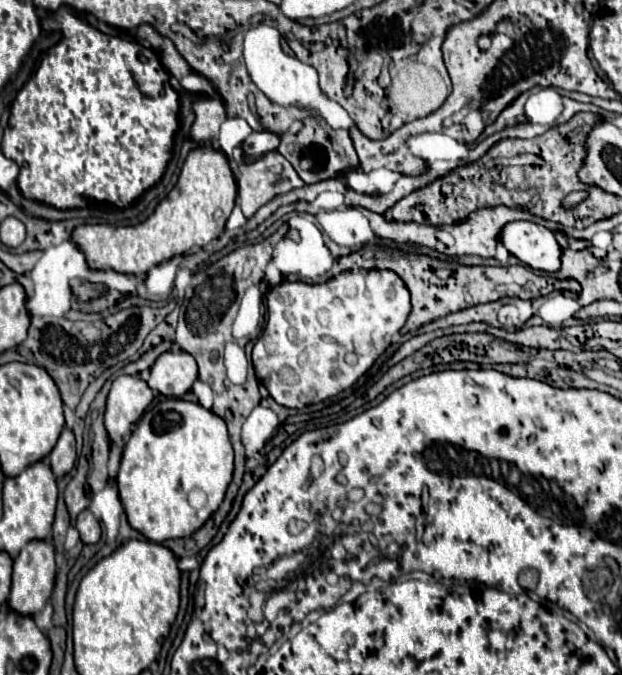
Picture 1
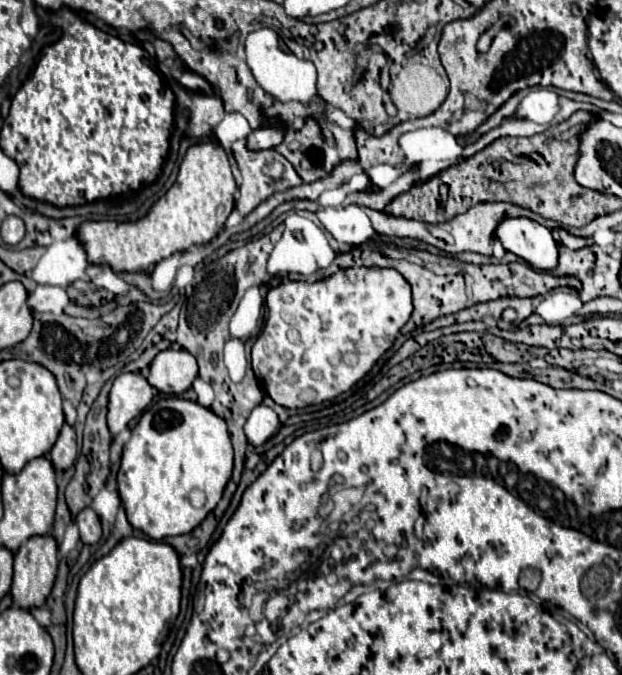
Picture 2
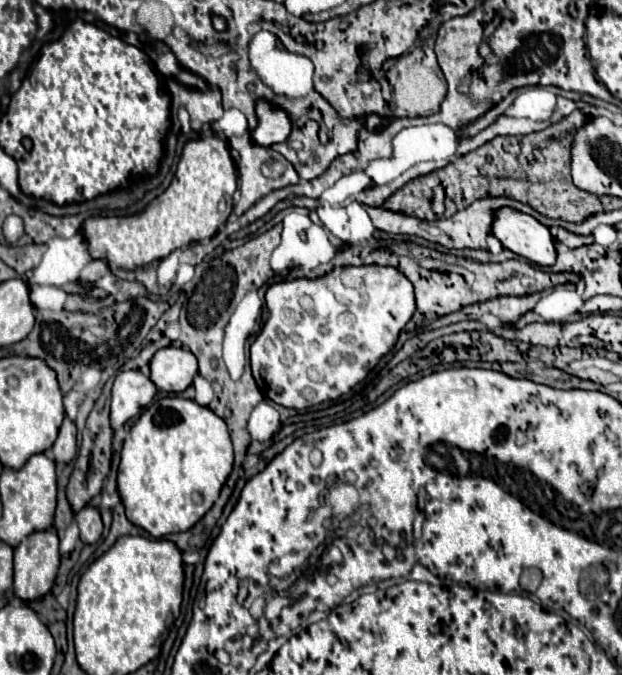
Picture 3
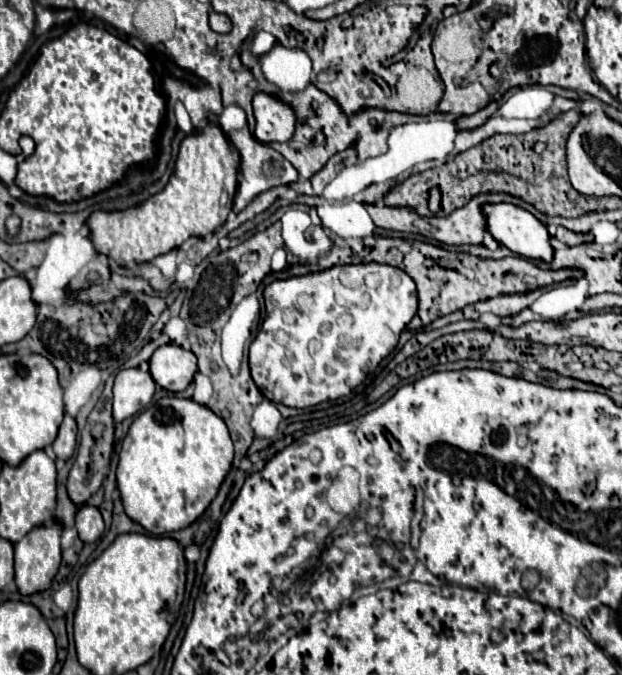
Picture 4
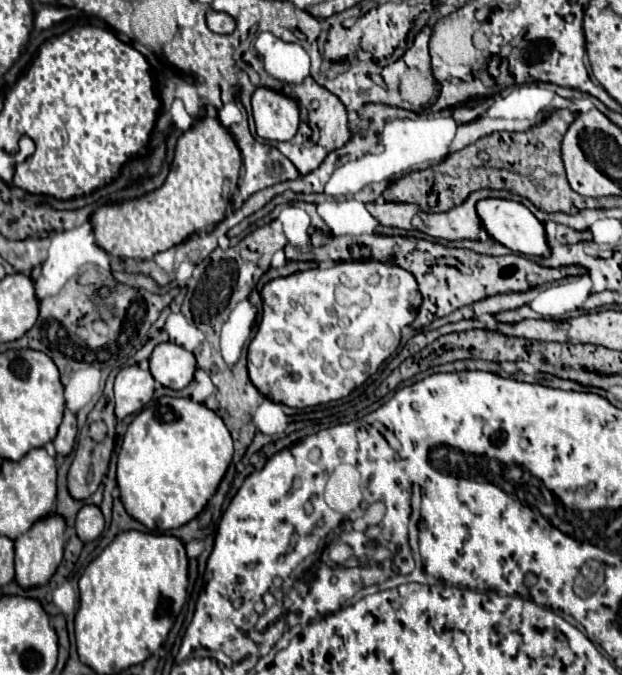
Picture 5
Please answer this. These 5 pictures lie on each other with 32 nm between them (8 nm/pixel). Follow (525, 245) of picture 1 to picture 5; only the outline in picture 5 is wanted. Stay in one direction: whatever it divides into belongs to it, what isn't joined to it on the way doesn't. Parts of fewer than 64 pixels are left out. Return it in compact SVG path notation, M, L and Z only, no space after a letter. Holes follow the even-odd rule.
M482 198L476 202L476 212L482 220L484 230L500 244L508 246L516 254L528 254L528 256L548 256L548 242L542 222L522 204L506 198Z

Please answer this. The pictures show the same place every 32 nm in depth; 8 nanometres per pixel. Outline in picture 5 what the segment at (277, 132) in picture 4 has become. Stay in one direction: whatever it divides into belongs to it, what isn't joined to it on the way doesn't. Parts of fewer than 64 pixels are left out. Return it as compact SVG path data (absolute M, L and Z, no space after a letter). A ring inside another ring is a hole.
M258 86L252 96L252 114L258 136L290 140L298 132L298 100L280 90Z

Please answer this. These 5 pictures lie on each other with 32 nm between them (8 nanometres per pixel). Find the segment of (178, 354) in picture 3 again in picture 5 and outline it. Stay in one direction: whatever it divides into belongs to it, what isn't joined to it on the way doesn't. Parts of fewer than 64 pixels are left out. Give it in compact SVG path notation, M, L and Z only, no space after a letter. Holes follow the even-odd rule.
M162 342L154 348L150 356L152 376L172 390L182 390L194 378L196 358L192 352L184 350L174 342Z

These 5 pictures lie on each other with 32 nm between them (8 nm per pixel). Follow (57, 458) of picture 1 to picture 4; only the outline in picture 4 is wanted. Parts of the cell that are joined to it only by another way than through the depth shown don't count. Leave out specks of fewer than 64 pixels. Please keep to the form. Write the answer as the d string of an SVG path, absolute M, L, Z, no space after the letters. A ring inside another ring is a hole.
M68 412L64 414L64 422L60 424L60 430L58 430L58 436L56 436L52 448L54 448L56 456L62 458L62 460L68 460L74 454L74 448L76 448L76 420Z

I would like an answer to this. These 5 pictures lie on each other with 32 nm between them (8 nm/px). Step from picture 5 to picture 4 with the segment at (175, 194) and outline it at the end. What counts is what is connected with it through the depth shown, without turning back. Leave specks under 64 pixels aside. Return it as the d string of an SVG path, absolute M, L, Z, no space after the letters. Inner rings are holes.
M214 122L188 134L178 148L178 158L168 184L148 200L126 210L96 210L88 218L94 248L118 264L130 260L148 262L172 248L178 248L190 236L214 232L232 210L238 186L238 152L228 134Z

